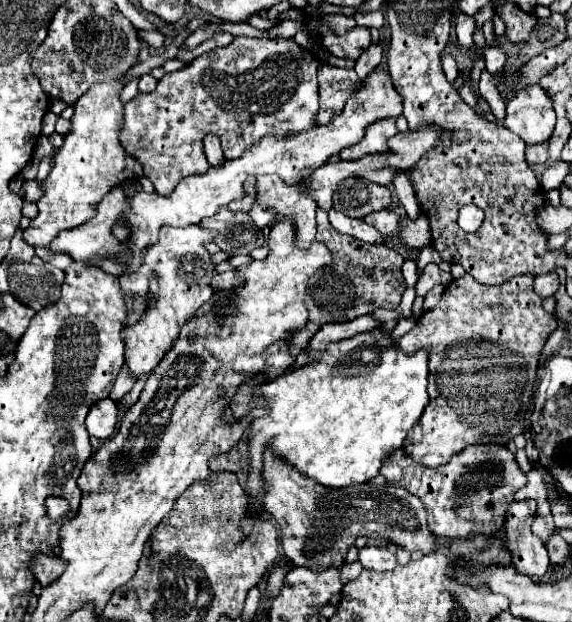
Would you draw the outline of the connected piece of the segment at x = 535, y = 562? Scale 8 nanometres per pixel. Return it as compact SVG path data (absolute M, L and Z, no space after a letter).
M531 499L515 501L509 505L505 521L505 543L517 573L537 579L547 573L551 563L545 545L531 531L535 507L537 503Z

